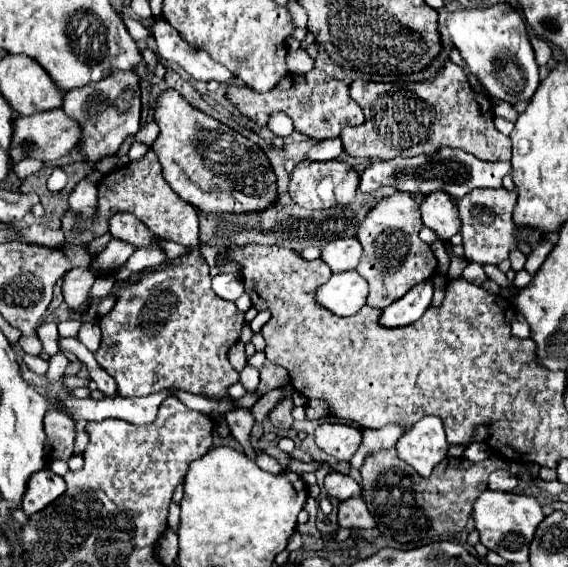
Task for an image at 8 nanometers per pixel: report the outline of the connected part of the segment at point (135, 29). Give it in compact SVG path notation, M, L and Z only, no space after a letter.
M126 17L124 19L124 25L128 27L128 33L136 39L136 41L146 41L150 37L150 29L144 27L140 21L132 19L132 17Z

